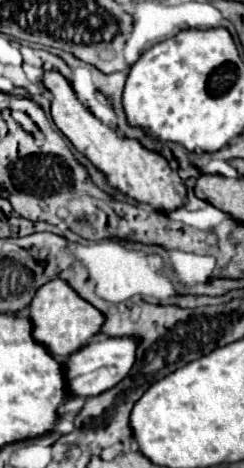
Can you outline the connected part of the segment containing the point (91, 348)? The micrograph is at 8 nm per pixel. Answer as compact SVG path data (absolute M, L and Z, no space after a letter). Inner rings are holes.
M109 337L109 339L95 339L87 343L81 351L71 355L65 363L65 377L67 377L67 389L71 397L91 397L91 395L101 395L115 387L121 379L125 379L137 359L137 339L129 337Z

